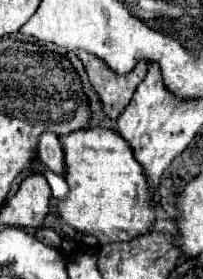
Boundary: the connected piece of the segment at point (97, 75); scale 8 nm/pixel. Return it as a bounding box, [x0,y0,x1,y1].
[78,49,148,119]

